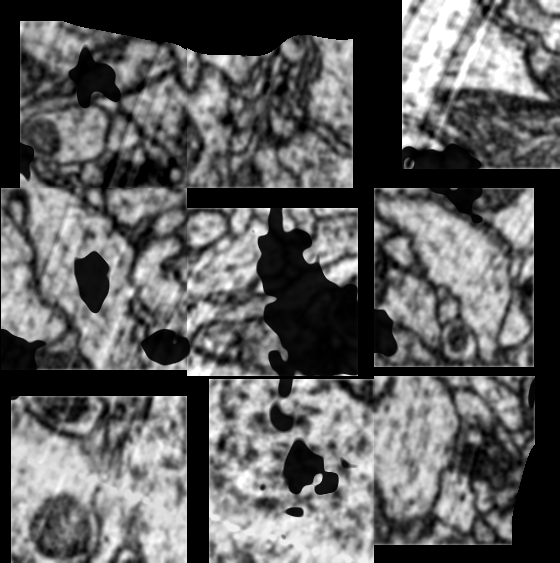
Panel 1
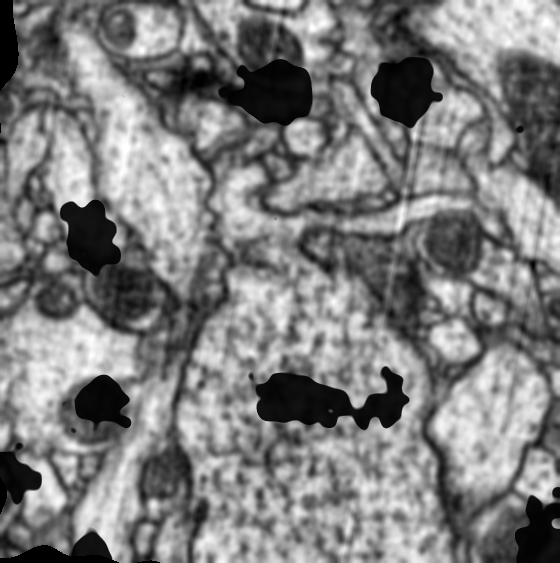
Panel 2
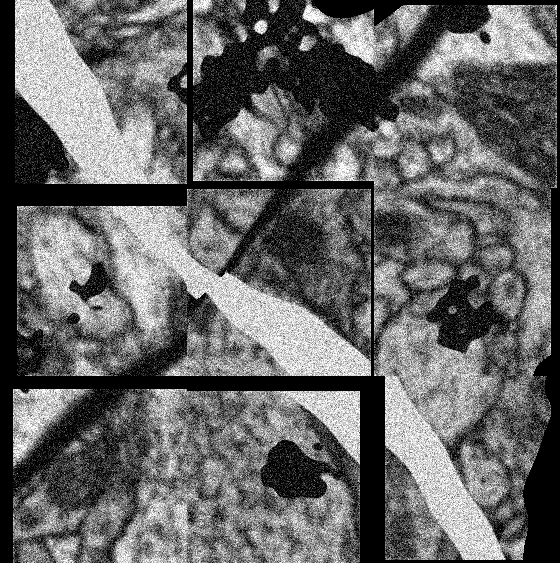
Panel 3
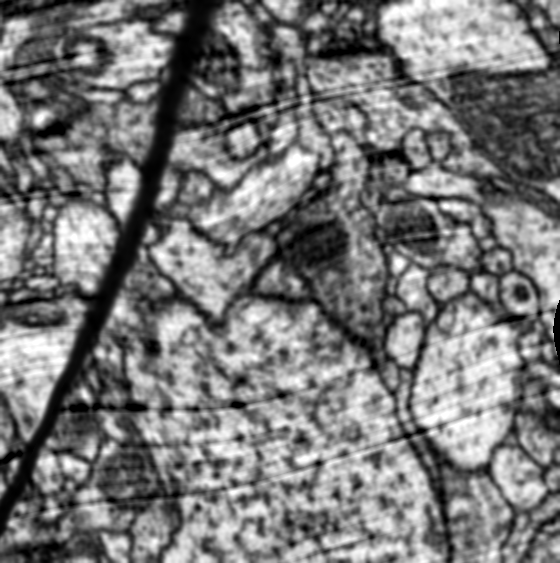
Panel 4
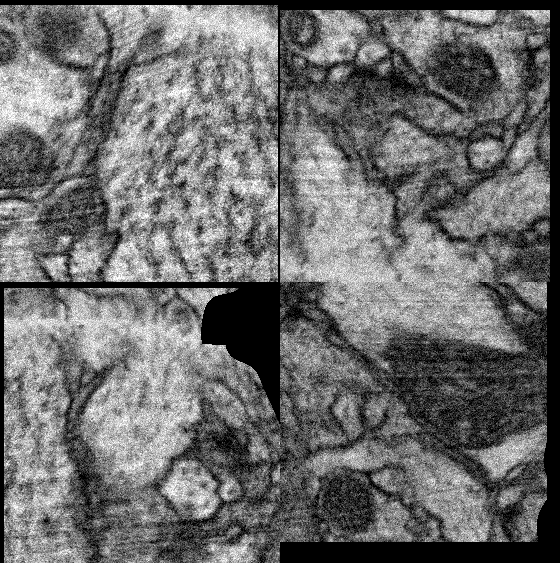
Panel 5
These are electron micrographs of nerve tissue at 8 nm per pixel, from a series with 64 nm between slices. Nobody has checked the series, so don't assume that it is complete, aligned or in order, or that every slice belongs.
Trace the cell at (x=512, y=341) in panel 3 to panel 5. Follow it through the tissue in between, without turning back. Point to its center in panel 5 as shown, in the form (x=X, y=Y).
(x=206, y=368)

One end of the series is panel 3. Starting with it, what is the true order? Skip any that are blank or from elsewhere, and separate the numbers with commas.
3, 4, 5, 1, 2

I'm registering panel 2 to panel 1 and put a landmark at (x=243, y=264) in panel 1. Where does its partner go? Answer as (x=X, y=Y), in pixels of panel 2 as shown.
(x=345, y=178)

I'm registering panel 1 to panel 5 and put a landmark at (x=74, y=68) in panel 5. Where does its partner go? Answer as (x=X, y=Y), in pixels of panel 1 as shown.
(x=77, y=436)

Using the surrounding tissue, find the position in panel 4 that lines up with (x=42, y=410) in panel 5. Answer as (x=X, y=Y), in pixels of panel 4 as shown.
(x=369, y=413)

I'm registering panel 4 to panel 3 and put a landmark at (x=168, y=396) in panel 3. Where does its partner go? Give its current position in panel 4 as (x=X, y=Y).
(x=188, y=404)

